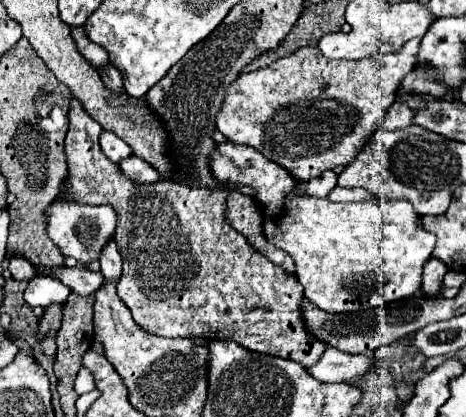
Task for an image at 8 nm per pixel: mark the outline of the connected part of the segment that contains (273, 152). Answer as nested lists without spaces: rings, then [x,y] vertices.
[[[413,40],[397,54],[375,54],[361,60],[329,60],[315,46],[299,48],[257,72],[241,74],[241,78],[227,88],[217,114],[217,130],[233,144],[245,144],[259,150],[265,158],[283,166],[297,182],[315,178],[335,166],[345,166],[367,144],[369,136],[377,130],[379,120],[393,104],[393,90],[397,90],[403,76],[409,74],[417,46],[419,40]]]

